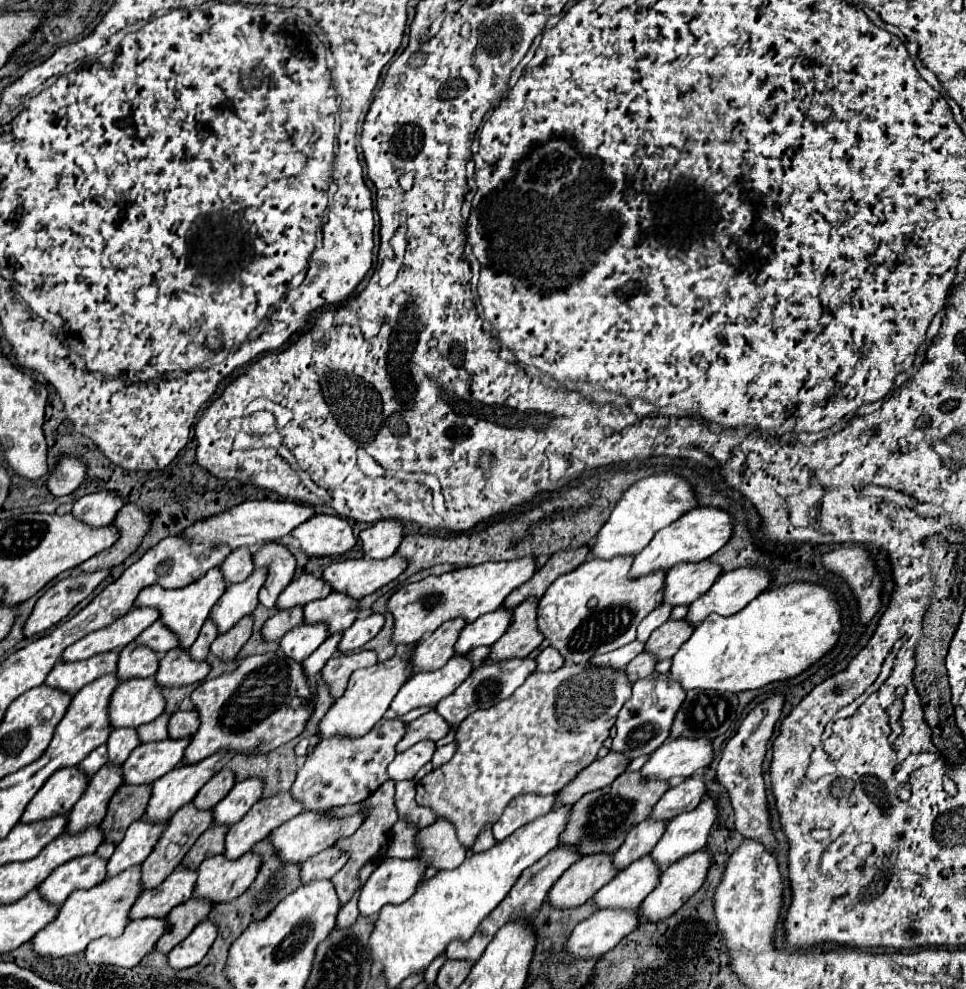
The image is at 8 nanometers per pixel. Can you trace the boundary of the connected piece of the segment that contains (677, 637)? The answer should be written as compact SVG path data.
M683 619L665 621L665 625L661 625L651 633L651 637L645 643L645 651L653 653L657 661L673 659L673 655L679 651L679 645L685 643L691 637L691 633L693 633L693 627Z

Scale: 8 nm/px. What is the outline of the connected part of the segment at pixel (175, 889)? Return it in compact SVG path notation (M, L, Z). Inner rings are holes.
M177 867L157 889L143 891L129 911L129 919L143 919L143 917L165 917L173 907L181 905L183 901L193 897L197 873L185 867Z

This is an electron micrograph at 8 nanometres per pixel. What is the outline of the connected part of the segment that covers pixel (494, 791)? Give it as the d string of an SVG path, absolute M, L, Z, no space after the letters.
M579 663L579 665L563 665L561 669L553 671L553 673L531 673L527 677L527 681L515 689L515 693L511 697L507 697L505 701L489 707L489 709L479 709L475 713L471 713L457 729L457 753L453 755L453 759L437 769L433 769L431 773L427 773L419 783L417 783L417 803L423 805L423 807L429 807L437 819L445 819L449 823L453 823L455 827L455 833L457 833L457 839L463 847L473 847L473 843L477 841L479 833L485 829L485 827L493 827L499 817L503 815L505 807L519 795L527 795L527 793L533 793L533 795L555 795L559 789L563 789L581 769L585 769L591 761L595 761L597 757L597 751L603 747L603 741L609 737L609 731L617 719L617 713L619 709L623 707L623 703L631 697L631 687L629 687L629 681L625 679L623 671L613 671L613 669L601 669L601 667L587 667L585 663Z

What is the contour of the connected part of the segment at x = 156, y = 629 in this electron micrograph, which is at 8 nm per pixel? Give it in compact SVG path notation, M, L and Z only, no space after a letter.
M155 621L153 625L149 625L149 629L145 629L137 639L135 639L135 645L141 645L141 647L149 647L153 649L155 653L163 655L167 653L169 649L177 647L177 637L165 629L165 625L161 621Z

